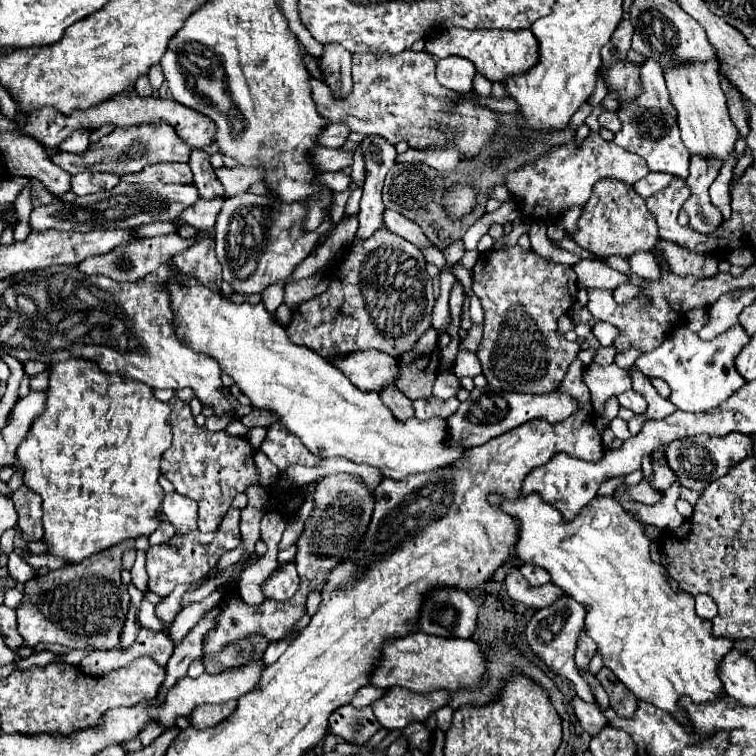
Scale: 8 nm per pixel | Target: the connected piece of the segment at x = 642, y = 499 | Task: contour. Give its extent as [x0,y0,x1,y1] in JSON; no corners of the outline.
[627,483,661,505]

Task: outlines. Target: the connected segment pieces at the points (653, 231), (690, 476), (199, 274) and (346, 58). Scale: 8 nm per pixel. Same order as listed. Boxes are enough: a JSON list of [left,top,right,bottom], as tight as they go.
[[577,179,659,257],[665,431,753,491],[173,239,223,291],[317,43,351,97]]

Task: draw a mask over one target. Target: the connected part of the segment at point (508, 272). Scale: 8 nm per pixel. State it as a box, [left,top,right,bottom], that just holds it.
[473,245,579,393]

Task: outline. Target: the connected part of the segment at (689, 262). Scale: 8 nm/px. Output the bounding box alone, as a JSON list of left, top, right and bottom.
[661,241,719,279]

